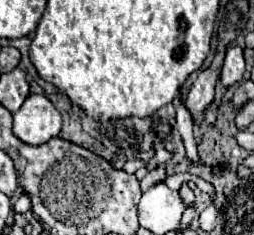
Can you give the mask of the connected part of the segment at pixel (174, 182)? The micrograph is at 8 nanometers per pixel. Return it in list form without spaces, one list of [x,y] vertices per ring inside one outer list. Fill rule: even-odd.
[[[179,173],[172,176],[167,176],[163,182],[172,190],[178,191],[183,183],[194,181],[198,185],[200,178],[197,178],[189,173]]]

